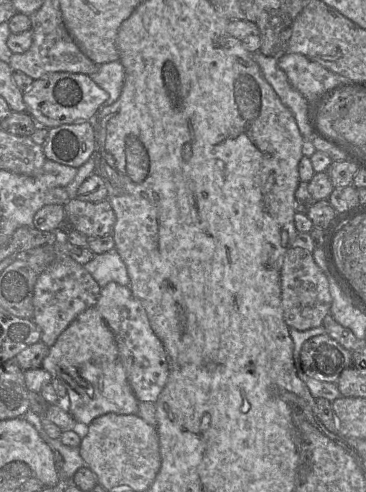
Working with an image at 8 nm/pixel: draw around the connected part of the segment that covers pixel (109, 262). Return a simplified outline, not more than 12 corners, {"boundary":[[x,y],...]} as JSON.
{"boundary":[[115,248],[83,267],[101,288],[130,288],[126,265]]}

